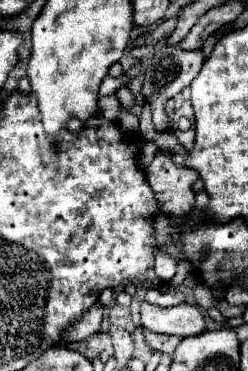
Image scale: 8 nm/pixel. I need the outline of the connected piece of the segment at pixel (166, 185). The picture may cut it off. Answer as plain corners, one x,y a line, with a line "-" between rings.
163,151
159,157
155,157
149,167
145,169
147,173
147,181
161,205
161,209
169,215
187,215
193,205
195,205
195,193
191,191
191,183
197,181
197,173
193,173
191,169
187,167
175,167
171,163
171,153
169,151

